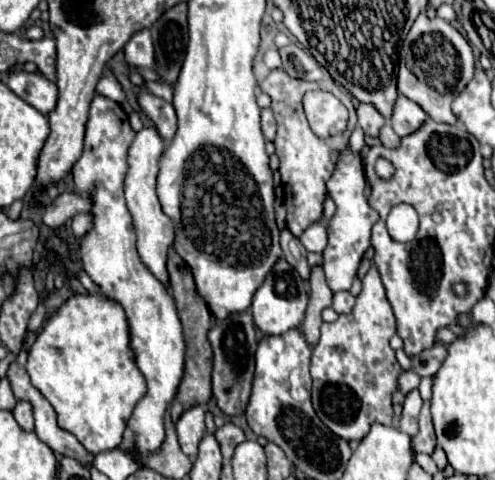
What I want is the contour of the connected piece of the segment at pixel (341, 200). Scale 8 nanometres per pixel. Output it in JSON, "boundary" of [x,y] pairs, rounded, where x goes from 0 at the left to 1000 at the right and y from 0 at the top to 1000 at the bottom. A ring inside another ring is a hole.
{"boundary":[[[707,313],[691,317],[683,346],[671,371],[663,375],[663,404],[671,408],[679,425],[679,442],[659,467],[663,508],[651,525],[655,533],[651,558],[659,567],[659,583],[667,583],[667,600],[675,604],[707,604],[719,563],[727,554],[727,542],[735,525],[747,517],[747,479],[764,458],[764,442],[747,433],[735,396],[739,396],[739,367],[735,367],[735,346],[731,346],[727,325],[711,321]],[[687,583],[699,583],[699,592]]]}

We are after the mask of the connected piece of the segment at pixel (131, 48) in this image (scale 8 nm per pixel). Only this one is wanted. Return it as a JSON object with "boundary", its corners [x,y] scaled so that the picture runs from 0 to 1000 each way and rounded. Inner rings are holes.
{"boundary":[[[283,63],[267,83],[251,96],[251,113],[263,138],[275,142],[315,142],[315,117],[311,117],[311,88],[303,79],[303,63]]]}

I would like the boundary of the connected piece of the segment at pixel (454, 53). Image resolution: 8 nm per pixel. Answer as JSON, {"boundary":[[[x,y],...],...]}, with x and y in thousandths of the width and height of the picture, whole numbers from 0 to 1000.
{"boundary":[[[848,29],[824,67],[804,133],[804,192],[824,208],[840,213],[873,250],[921,258],[925,246],[913,233],[913,208],[941,183],[954,167],[954,100],[945,83],[901,42],[865,38]]]}

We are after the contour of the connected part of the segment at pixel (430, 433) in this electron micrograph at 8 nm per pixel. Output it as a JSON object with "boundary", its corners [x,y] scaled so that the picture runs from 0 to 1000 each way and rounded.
{"boundary":[[[857,833],[853,858],[848,858],[848,900],[832,913],[832,933],[857,946],[873,946],[873,938],[881,933],[881,908],[877,908],[877,888],[869,871],[869,833]]]}

